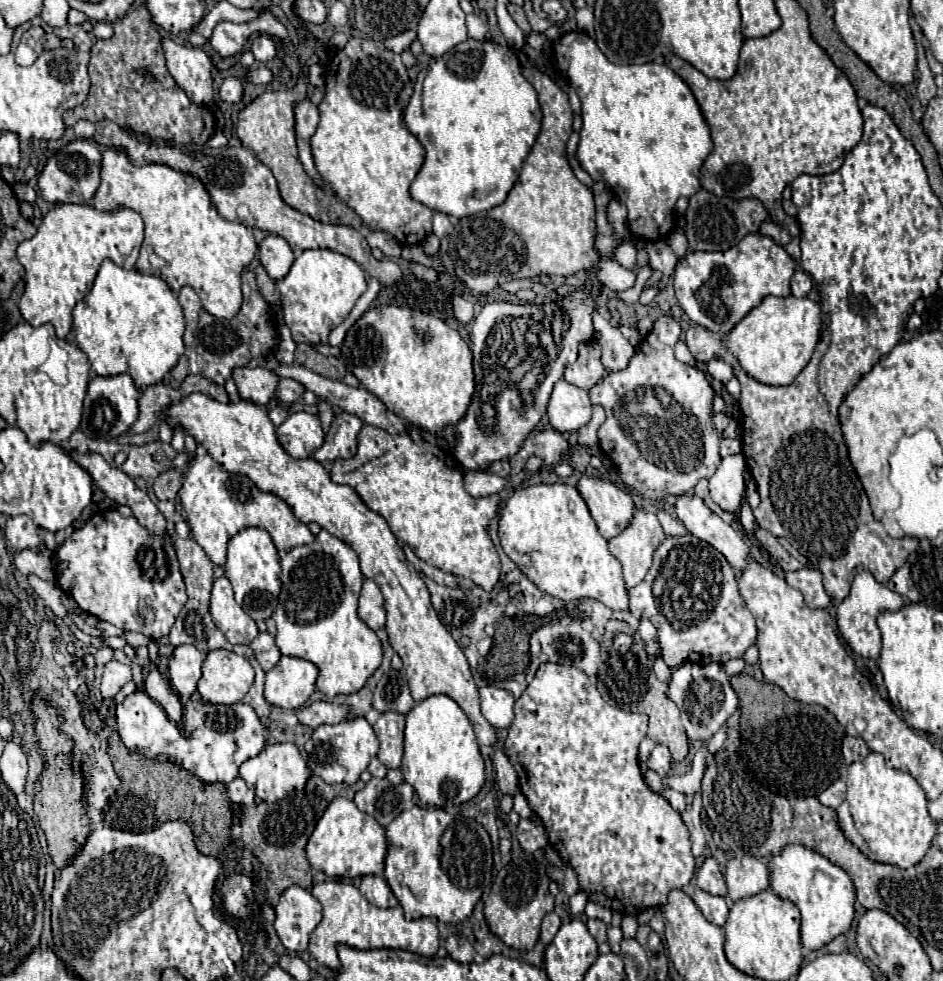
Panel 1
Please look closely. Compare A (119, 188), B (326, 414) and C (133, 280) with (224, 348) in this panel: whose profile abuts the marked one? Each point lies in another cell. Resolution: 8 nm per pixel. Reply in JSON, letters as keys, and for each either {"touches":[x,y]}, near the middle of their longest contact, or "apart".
{"A":{"touches":[211,313]},"B":"apart","C":{"touches":[182,334]}}

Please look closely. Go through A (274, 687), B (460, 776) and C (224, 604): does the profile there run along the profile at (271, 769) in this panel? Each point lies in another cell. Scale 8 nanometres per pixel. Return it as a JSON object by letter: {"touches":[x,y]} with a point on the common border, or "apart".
{"A":"apart","B":"apart","C":"apart"}

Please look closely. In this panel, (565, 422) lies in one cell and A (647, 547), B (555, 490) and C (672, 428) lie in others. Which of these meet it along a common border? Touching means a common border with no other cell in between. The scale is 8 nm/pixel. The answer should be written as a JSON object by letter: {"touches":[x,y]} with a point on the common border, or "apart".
{"A":"apart","B":"apart","C":{"touches":[589,398]}}

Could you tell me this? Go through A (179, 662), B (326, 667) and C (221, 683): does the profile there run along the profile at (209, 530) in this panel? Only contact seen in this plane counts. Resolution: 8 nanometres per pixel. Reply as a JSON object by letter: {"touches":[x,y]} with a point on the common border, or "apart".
{"A":"apart","B":{"touches":[298,546]},"C":"apart"}

